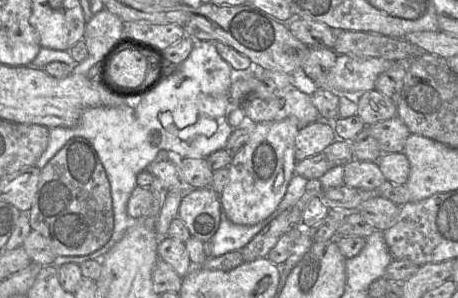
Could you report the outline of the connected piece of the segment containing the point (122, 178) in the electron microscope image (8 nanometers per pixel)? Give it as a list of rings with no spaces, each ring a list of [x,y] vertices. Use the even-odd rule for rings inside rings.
[[[195,41],[189,56],[178,65],[172,74],[163,75],[163,79],[145,96],[127,101],[127,105],[118,107],[92,107],[86,109],[74,127],[54,127],[49,129],[48,145],[37,160],[35,167],[42,169],[56,153],[72,138],[83,137],[91,142],[105,169],[109,180],[112,208],[114,214],[114,230],[110,240],[100,249],[83,256],[57,256],[52,265],[59,268],[65,263],[82,264],[105,255],[126,233],[130,226],[127,214],[127,202],[137,186],[137,175],[155,162],[160,150],[173,151],[181,158],[207,158],[217,150],[225,148],[226,142],[234,130],[227,121],[227,114],[233,103],[230,88],[235,79],[231,66],[219,55],[215,43],[211,41]]]

